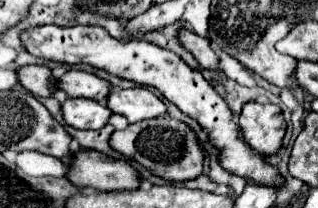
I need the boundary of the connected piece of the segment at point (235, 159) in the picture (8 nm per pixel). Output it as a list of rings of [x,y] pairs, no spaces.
[[[35,26],[21,32],[21,42],[25,50],[37,58],[53,60],[61,64],[89,64],[101,68],[119,78],[131,80],[135,84],[157,88],[169,102],[173,102],[183,114],[197,120],[203,130],[207,130],[209,142],[219,148],[219,162],[231,174],[247,178],[261,186],[281,188],[283,176],[275,166],[265,162],[261,154],[251,152],[251,148],[241,140],[239,126],[233,120],[233,112],[227,102],[215,92],[215,88],[201,76],[199,70],[191,70],[177,54],[163,50],[145,40],[115,40],[101,26]]]

